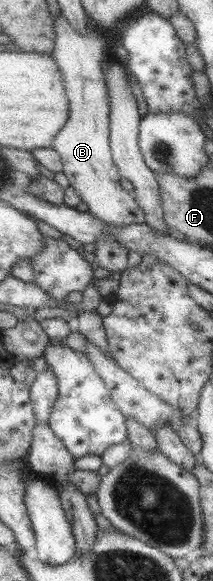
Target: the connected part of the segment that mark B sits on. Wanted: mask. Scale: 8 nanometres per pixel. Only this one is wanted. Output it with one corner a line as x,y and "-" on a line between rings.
62,16
57,17
53,23
56,40
52,56
56,65
64,76
64,89
66,90
67,102
70,103
70,114
62,130
54,136
51,148
55,149
62,160
62,172
66,176
71,188
79,195
79,198
86,204
87,212
106,222
108,226
127,226
128,224
141,224
144,222
143,211
137,206
133,197
119,183
120,174
113,164
109,146
109,113
110,103
107,96
106,82
102,69
103,42
105,38
96,29
89,30
86,34
79,34

